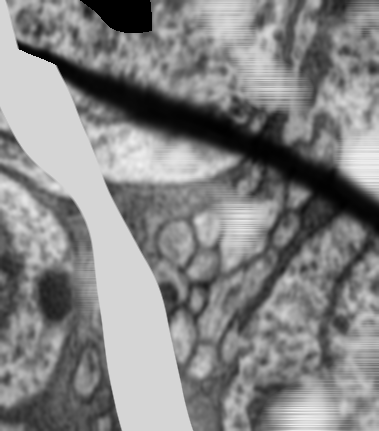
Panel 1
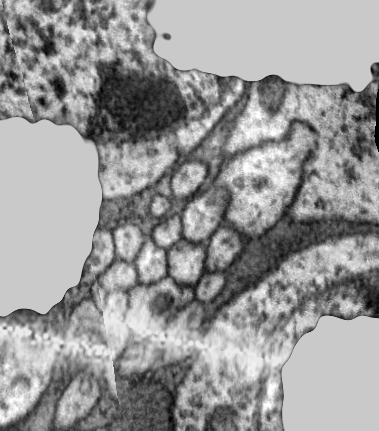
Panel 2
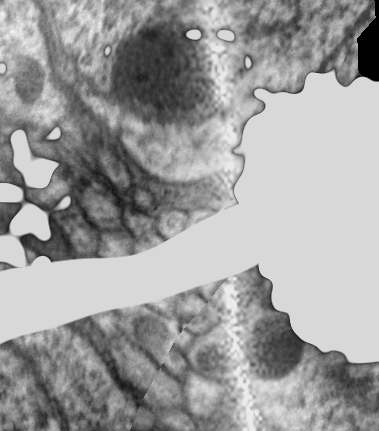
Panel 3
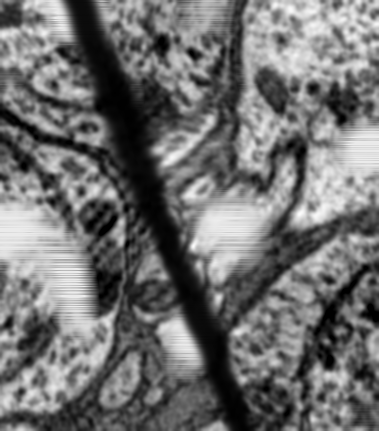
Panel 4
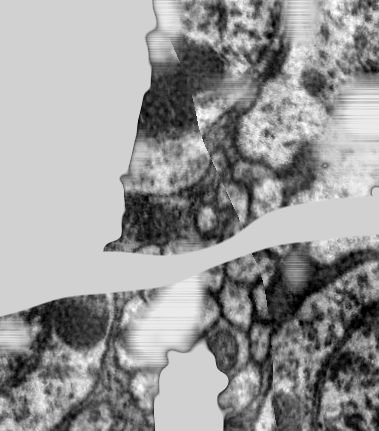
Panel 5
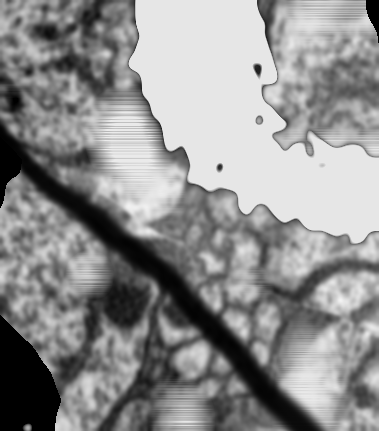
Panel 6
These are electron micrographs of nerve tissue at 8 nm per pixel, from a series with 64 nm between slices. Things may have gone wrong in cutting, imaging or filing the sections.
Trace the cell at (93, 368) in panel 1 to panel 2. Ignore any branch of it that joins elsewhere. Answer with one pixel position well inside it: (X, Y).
(79, 397)

